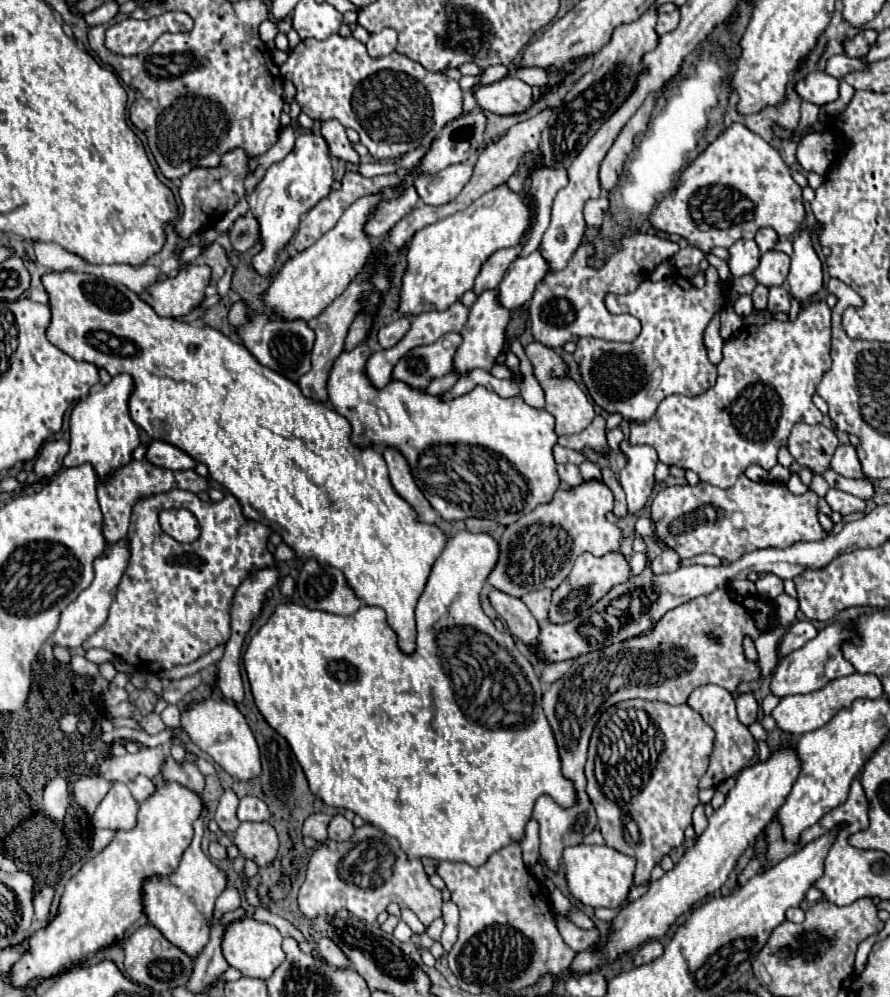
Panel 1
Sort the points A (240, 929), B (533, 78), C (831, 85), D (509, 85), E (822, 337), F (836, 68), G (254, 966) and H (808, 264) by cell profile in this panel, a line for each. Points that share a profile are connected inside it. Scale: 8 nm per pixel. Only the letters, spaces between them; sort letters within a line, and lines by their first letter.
A G
B
C
D
E
F
H

